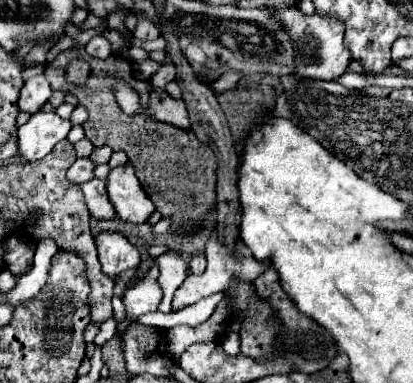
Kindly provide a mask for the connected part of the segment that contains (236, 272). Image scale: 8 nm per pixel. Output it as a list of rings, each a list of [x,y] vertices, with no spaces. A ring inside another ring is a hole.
[[[209,239],[207,241],[207,247],[205,247],[205,257],[207,257],[207,269],[203,275],[189,275],[183,285],[175,291],[175,297],[173,297],[173,309],[181,309],[181,307],[187,307],[191,303],[197,303],[199,299],[203,297],[209,297],[213,293],[219,293],[219,291],[225,291],[229,287],[229,281],[231,277],[239,277],[243,281],[253,281],[257,275],[261,275],[265,271],[265,263],[255,263],[253,255],[249,255],[247,247],[239,241],[237,249],[235,249],[235,255],[231,255],[217,239]]]

